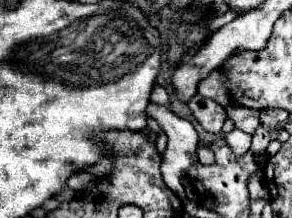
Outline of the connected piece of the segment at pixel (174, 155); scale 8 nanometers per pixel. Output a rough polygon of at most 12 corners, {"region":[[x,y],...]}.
{"region":[[149,102],[145,112],[169,138],[163,182],[184,201],[181,174],[197,162],[191,122]]}

